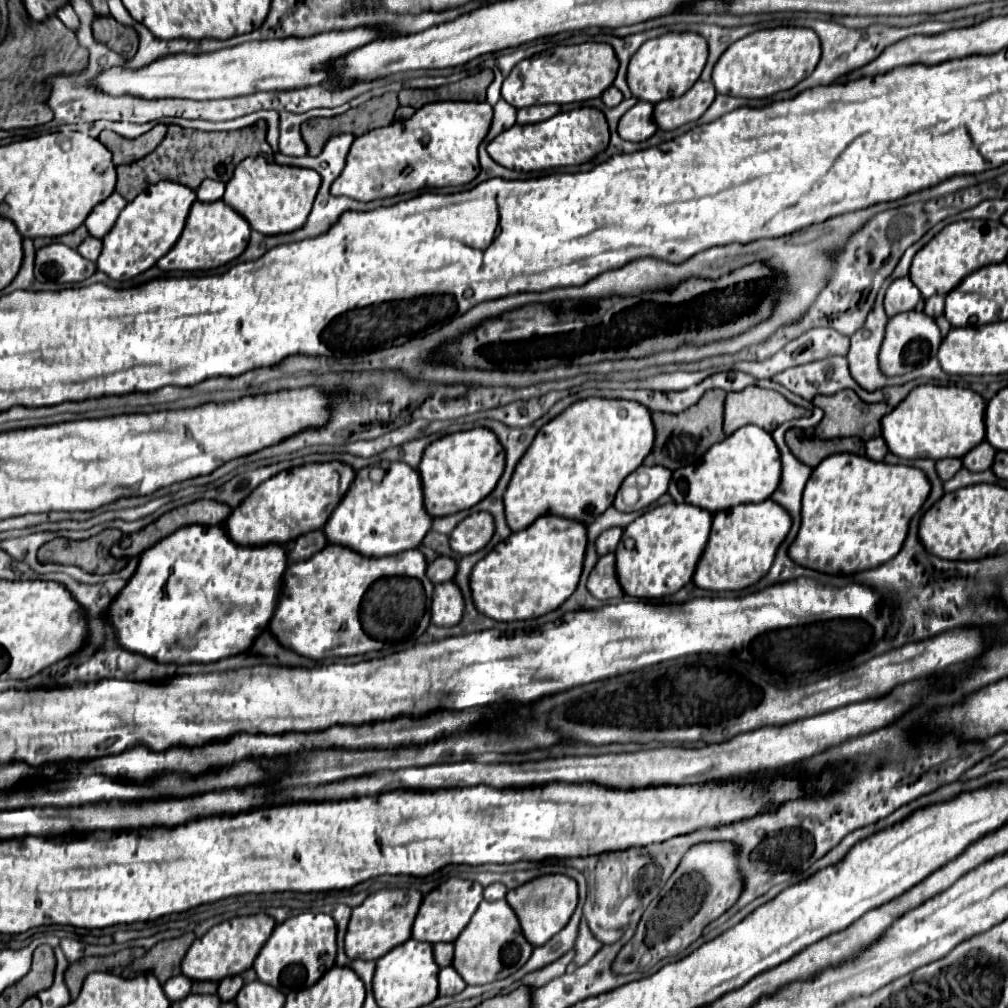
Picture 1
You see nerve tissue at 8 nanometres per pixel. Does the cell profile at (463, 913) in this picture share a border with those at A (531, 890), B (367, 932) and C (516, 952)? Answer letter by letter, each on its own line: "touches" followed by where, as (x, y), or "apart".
A: apart
B: touches (416, 914)
C: touches (468, 922)

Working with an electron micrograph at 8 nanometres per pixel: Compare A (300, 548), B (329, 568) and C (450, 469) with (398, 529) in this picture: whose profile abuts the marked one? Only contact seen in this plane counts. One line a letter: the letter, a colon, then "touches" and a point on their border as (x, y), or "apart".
A: touches (324, 535)
B: touches (361, 553)
C: touches (422, 495)

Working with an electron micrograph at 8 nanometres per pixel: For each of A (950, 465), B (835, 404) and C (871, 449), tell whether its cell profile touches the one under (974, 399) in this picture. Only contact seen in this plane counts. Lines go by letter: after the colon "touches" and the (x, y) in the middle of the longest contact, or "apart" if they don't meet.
A: touches (948, 457)
B: touches (881, 419)
C: touches (885, 443)

